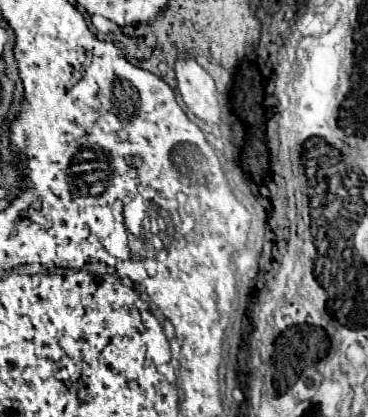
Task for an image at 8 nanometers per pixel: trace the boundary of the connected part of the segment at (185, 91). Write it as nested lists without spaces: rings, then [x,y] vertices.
[[[188,54],[180,56],[176,62],[176,80],[188,110],[204,120],[208,126],[220,124],[220,106],[216,98],[216,86],[210,74],[196,64]]]

